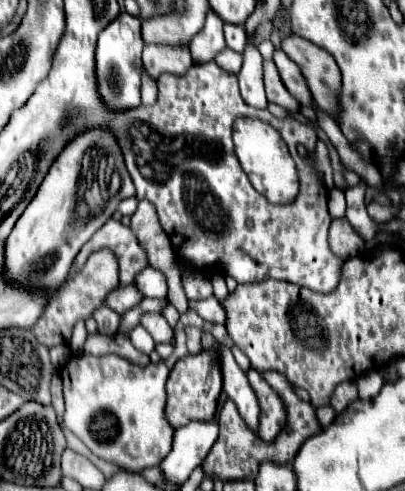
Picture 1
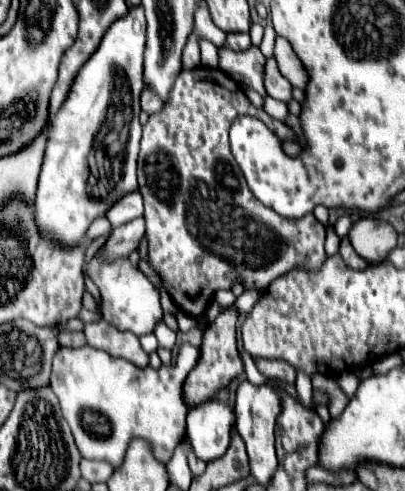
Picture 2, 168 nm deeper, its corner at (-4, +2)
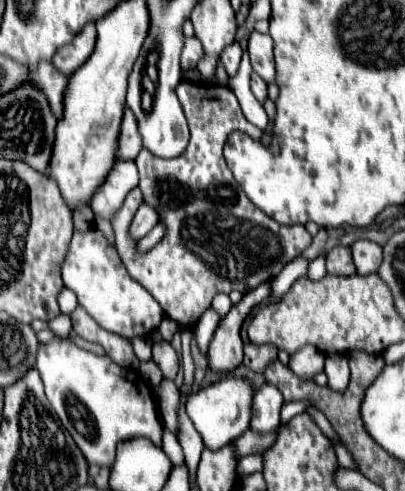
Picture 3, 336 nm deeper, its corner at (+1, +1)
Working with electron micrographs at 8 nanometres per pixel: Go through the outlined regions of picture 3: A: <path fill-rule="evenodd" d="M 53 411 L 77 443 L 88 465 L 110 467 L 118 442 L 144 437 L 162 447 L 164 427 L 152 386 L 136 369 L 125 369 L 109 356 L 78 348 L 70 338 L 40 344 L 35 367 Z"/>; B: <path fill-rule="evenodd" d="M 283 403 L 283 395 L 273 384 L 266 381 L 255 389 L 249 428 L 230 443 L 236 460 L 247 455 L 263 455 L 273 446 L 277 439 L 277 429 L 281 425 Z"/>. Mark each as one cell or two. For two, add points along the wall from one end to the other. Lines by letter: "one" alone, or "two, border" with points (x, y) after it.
A: one
B: two, border (249, 428), (259, 433), (276, 430)

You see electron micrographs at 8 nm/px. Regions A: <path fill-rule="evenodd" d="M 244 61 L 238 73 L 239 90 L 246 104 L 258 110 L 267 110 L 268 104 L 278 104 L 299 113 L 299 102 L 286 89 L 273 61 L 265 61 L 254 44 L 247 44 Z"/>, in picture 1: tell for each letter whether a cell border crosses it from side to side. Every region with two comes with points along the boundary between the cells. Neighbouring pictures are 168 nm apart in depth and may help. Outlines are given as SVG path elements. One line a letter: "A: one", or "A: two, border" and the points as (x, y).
A: two, border (264, 60), (262, 64), (263, 84), (265, 96), (269, 103)

